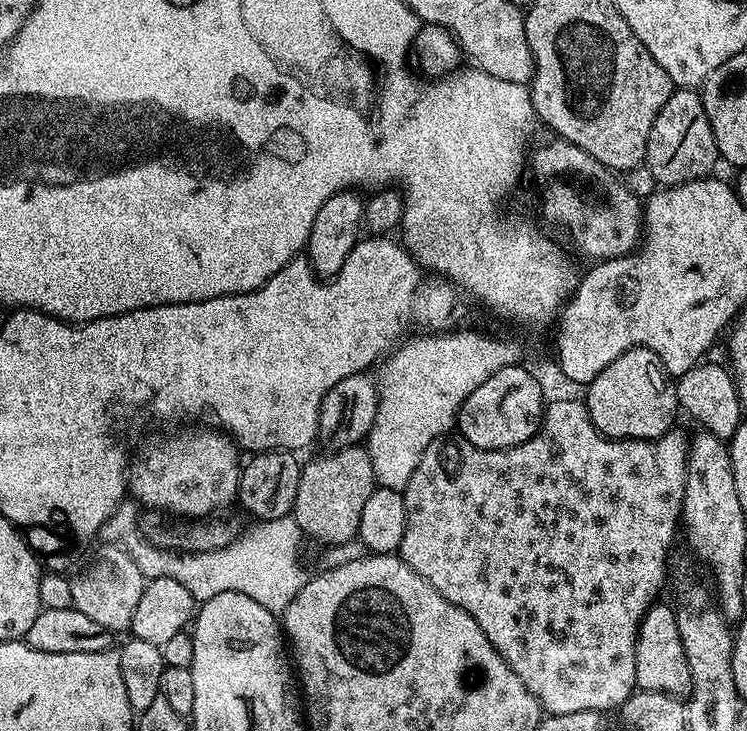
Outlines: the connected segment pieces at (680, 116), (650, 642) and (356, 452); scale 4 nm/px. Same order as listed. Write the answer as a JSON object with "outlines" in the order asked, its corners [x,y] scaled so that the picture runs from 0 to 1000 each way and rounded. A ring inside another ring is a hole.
{"outlines":[[[[921,118],[906,119],[897,134],[892,134],[892,145],[886,145],[876,161],[862,212],[880,253],[898,254],[913,252],[917,246],[946,242],[963,213],[956,178],[950,172],[950,161],[945,161],[936,124]]],[[[874,826],[857,852],[851,869],[851,938],[863,947],[889,947],[910,955],[925,943],[926,929],[918,889],[913,889],[913,873],[908,867],[905,833],[894,826]]],[[[491,611],[439,616],[435,624],[423,624],[403,639],[399,681],[394,681],[390,707],[399,714],[403,729],[411,737],[414,733],[432,747],[470,746],[478,737],[489,688],[505,666]]]]}

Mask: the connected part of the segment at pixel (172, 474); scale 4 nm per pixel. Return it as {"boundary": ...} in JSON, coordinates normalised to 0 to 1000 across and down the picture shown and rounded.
{"boundary":[[[284,590],[289,591],[230,591],[226,596],[214,596],[210,602],[201,603],[199,607],[189,606],[187,620],[183,624],[181,620],[174,629],[170,672],[194,696],[213,698],[236,709],[277,709],[304,696],[300,694],[316,684],[324,618],[304,591]]]}

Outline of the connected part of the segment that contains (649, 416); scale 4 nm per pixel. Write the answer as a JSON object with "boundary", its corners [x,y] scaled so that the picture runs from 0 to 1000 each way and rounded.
{"boundary":[[[845,476],[827,484],[827,490],[822,490],[822,495],[811,501],[811,506],[806,506],[806,512],[793,518],[784,536],[787,565],[807,596],[815,596],[819,602],[878,602],[886,594],[901,590],[904,580],[900,579],[905,575],[905,566],[908,568],[905,527],[884,491],[869,476]]]}

